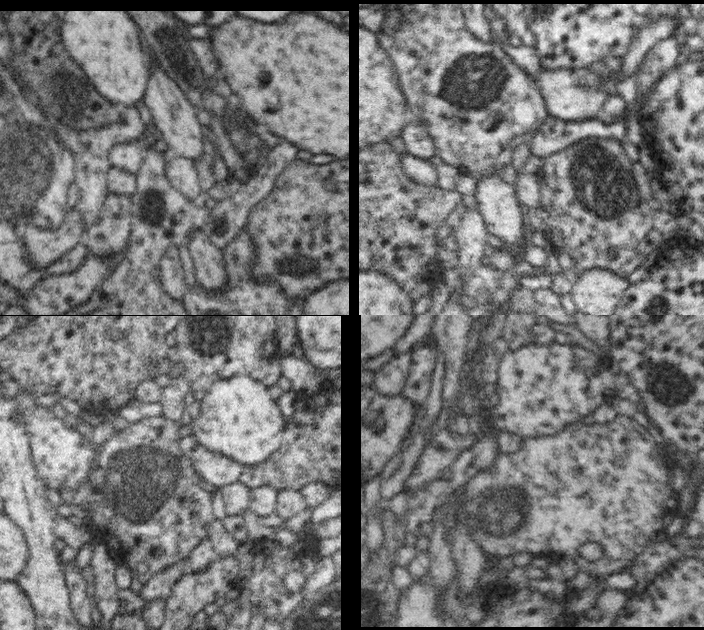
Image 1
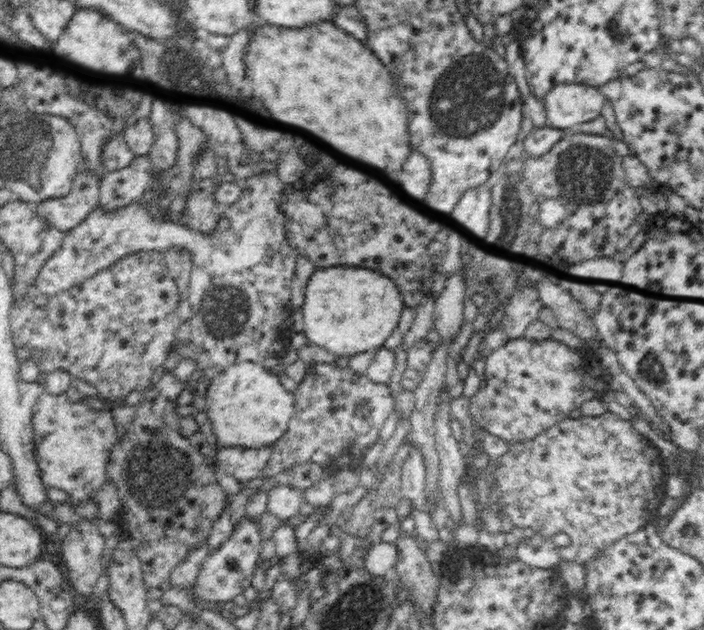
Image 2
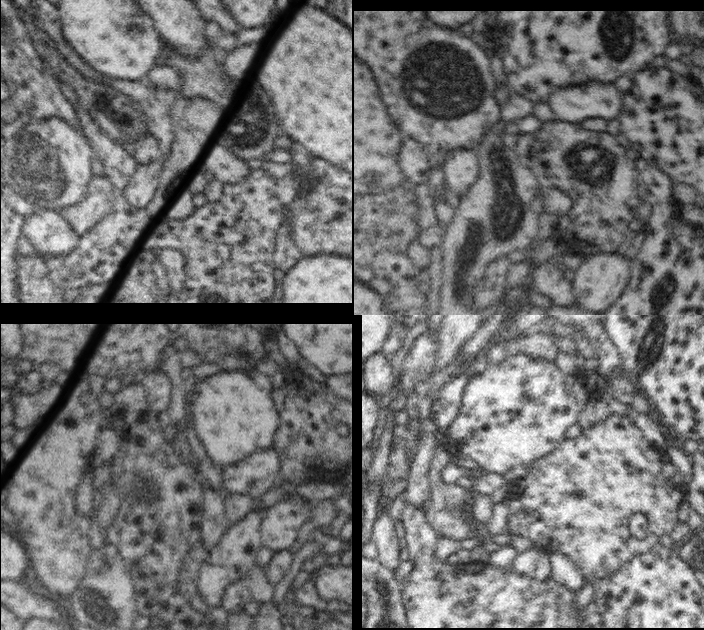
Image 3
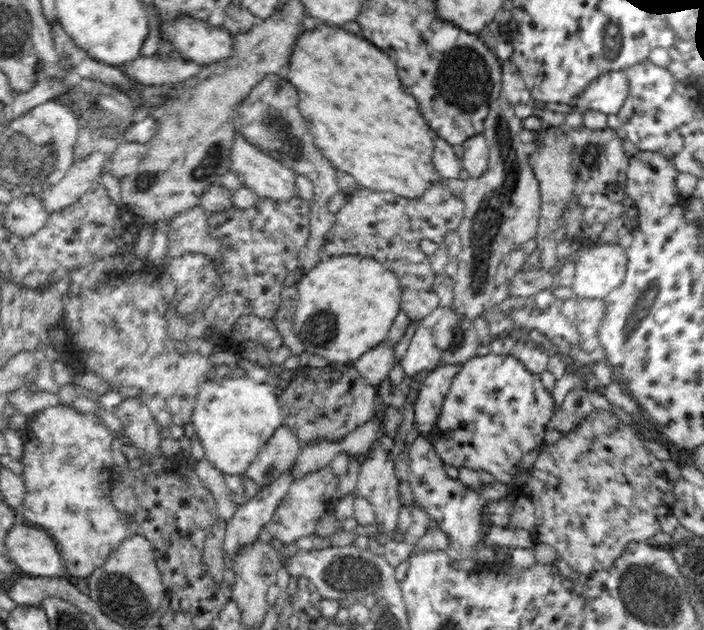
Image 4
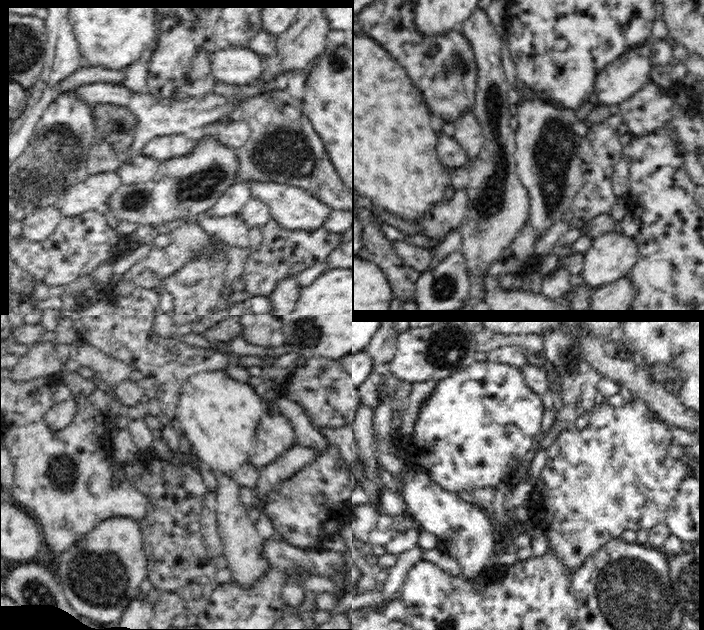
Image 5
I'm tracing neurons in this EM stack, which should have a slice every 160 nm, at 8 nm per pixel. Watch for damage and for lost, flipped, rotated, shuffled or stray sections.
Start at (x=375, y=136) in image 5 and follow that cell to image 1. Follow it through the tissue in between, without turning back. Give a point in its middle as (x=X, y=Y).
(x=308, y=81)

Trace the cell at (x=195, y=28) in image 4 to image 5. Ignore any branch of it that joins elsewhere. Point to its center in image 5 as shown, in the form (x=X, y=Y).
(x=238, y=66)

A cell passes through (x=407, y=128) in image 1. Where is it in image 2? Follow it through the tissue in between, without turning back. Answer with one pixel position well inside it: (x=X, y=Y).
(x=415, y=177)

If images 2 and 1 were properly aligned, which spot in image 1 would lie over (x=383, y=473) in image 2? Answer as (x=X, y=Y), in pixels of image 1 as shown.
(x=388, y=487)

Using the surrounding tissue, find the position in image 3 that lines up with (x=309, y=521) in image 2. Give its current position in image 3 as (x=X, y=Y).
(x=298, y=546)

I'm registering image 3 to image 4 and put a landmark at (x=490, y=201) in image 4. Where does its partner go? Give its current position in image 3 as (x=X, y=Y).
(x=475, y=201)

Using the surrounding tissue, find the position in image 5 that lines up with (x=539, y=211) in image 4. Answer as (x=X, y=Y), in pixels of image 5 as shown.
(x=537, y=205)

